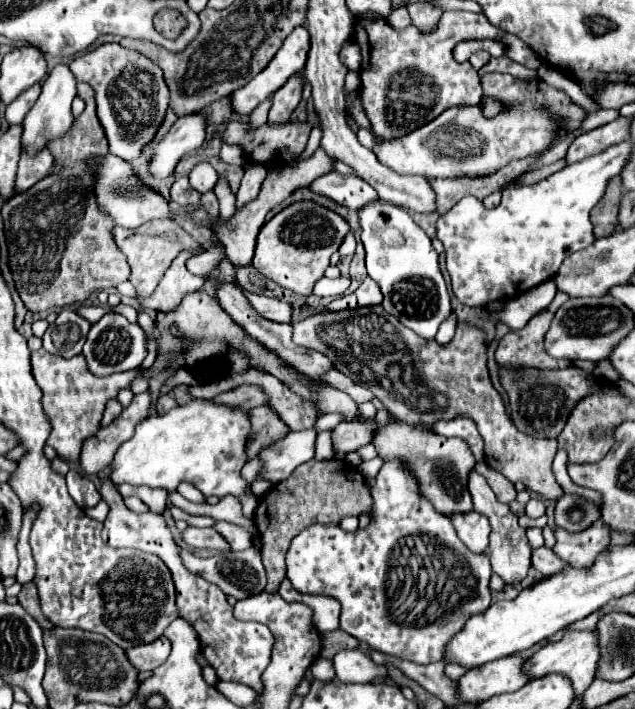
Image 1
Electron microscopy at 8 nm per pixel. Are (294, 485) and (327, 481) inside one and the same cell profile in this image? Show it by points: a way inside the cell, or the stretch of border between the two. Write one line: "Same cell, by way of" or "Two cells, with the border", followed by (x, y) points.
Same cell, by way of (309, 477)

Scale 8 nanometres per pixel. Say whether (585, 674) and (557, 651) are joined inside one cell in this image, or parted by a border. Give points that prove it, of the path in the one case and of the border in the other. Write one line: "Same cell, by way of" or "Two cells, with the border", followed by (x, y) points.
Same cell, by way of (580, 664), (571, 658)

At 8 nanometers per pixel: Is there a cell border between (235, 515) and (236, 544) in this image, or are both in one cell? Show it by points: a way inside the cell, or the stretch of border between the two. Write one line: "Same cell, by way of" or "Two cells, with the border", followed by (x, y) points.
Two cells, with the border (216, 521), (227, 521), (236, 524), (237, 526), (242, 526), (245, 530), (248, 530), (251, 533), (252, 541), (255, 544)

